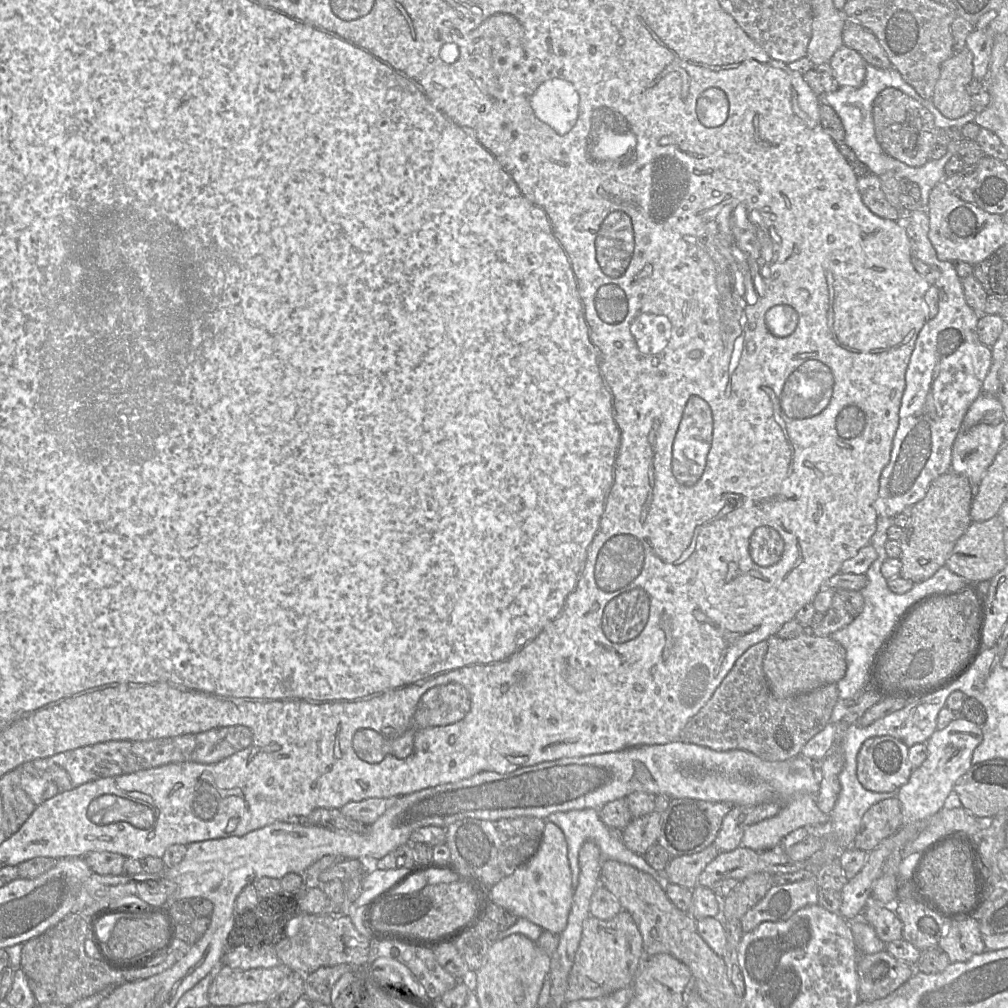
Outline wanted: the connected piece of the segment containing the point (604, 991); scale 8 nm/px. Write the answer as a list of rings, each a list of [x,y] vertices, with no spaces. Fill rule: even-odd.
[[[622,909],[609,920],[590,915],[583,922],[581,939],[568,977],[565,1003],[602,998],[631,986],[643,958],[642,936],[628,911]]]

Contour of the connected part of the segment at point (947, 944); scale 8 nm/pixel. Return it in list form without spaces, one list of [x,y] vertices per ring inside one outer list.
[[[975,918],[948,922],[938,947],[949,957],[950,963],[966,962],[986,951],[980,932],[980,921]]]

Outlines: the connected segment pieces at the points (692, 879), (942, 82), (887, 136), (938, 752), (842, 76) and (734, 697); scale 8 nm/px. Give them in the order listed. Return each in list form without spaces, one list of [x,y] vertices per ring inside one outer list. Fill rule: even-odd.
[[[710,845],[691,855],[673,857],[664,870],[664,876],[672,884],[693,889],[698,885],[701,872],[719,853],[714,845]]]
[[[965,47],[944,61],[931,98],[947,118],[959,118],[972,110],[967,86],[973,79],[972,53]]]
[[[888,87],[883,89],[875,97],[872,115],[876,139],[886,154],[911,167],[920,167],[931,159],[932,149],[937,143],[934,117],[933,114],[917,100],[899,89]]]
[[[957,715],[944,729],[936,730],[927,741],[927,757],[923,764],[914,769],[906,784],[897,790],[897,799],[901,802],[903,824],[911,824],[928,819],[944,808],[954,785],[972,766],[972,754],[981,743],[983,733],[981,727]]]
[[[845,45],[831,57],[829,64],[840,87],[861,87],[865,80],[867,63],[862,56]]]
[[[767,640],[749,647],[735,662],[717,687],[709,701],[689,719],[680,734],[680,740],[715,751],[744,750],[762,760],[780,762],[801,754],[803,746],[830,721],[834,706],[839,700],[836,683],[787,699],[776,698],[771,692],[763,671],[763,659],[768,649]]]

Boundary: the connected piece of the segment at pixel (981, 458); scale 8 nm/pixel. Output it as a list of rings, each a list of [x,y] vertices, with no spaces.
[[[981,393],[969,407],[953,443],[951,471],[966,476],[977,486],[1005,443],[1003,431],[1006,424],[998,397]]]

